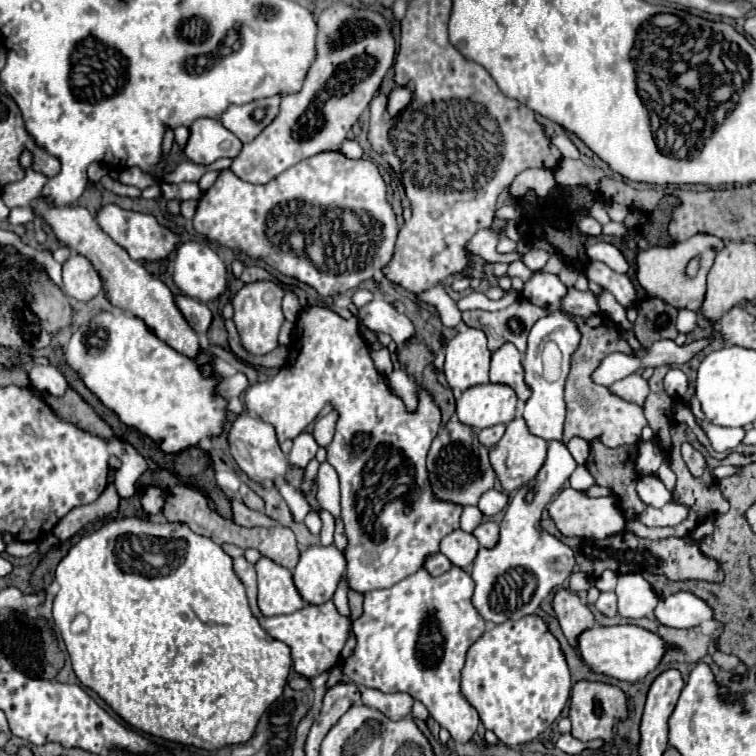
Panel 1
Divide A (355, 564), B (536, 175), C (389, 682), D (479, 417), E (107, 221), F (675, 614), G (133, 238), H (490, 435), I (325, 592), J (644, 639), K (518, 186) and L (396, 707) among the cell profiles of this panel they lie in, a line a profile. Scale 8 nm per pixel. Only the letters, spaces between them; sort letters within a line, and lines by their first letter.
A
B K
C
D
E G
F
H
I
J
L

